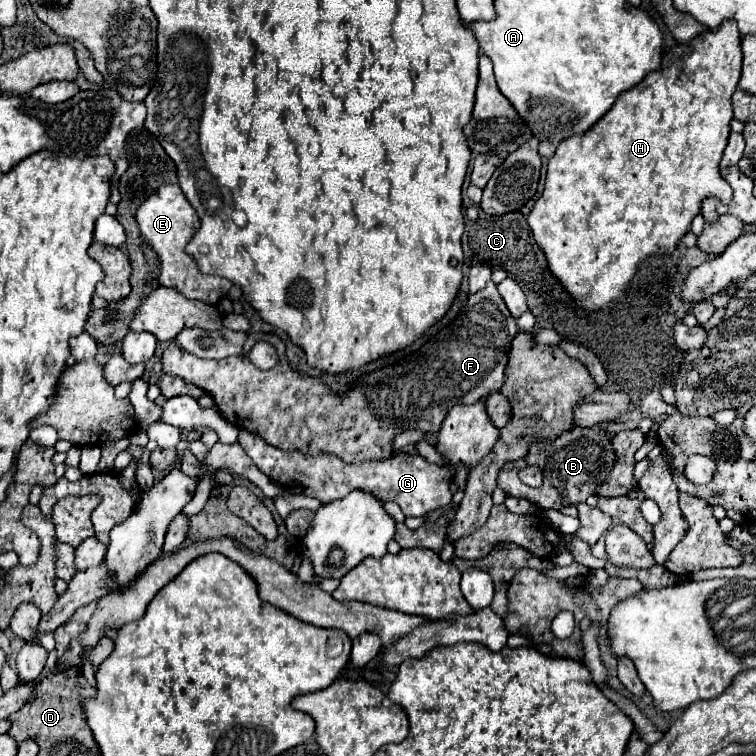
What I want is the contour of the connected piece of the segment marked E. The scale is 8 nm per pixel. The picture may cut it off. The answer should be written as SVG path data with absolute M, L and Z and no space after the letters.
M160 186L152 196L148 196L148 200L140 204L140 208L136 210L136 222L144 242L150 244L150 248L160 258L160 278L158 278L160 286L176 288L180 290L182 296L188 296L192 300L202 300L206 304L218 304L228 294L232 284L226 278L202 274L196 262L184 252L188 240L200 228L200 220L196 216L196 210L182 194L180 186Z

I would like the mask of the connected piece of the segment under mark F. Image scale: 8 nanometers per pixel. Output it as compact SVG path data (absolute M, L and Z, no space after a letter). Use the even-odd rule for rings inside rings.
M488 264L472 266L468 280L470 296L466 310L450 326L428 340L418 354L396 362L392 374L388 374L390 368L372 372L342 396L332 394L322 382L294 372L288 366L284 342L274 334L262 332L248 336L244 352L258 340L270 342L278 352L278 364L270 370L258 370L244 356L204 360L188 354L174 340L164 348L162 370L210 392L216 408L232 426L256 432L266 444L280 450L312 456L316 452L330 452L350 464L386 460L392 456L392 440L396 434L410 428L436 432L452 406L460 402L474 404L490 392L498 392L504 382L510 342L518 332L516 320L492 282L492 268ZM478 338L484 340L484 346L474 344Z

